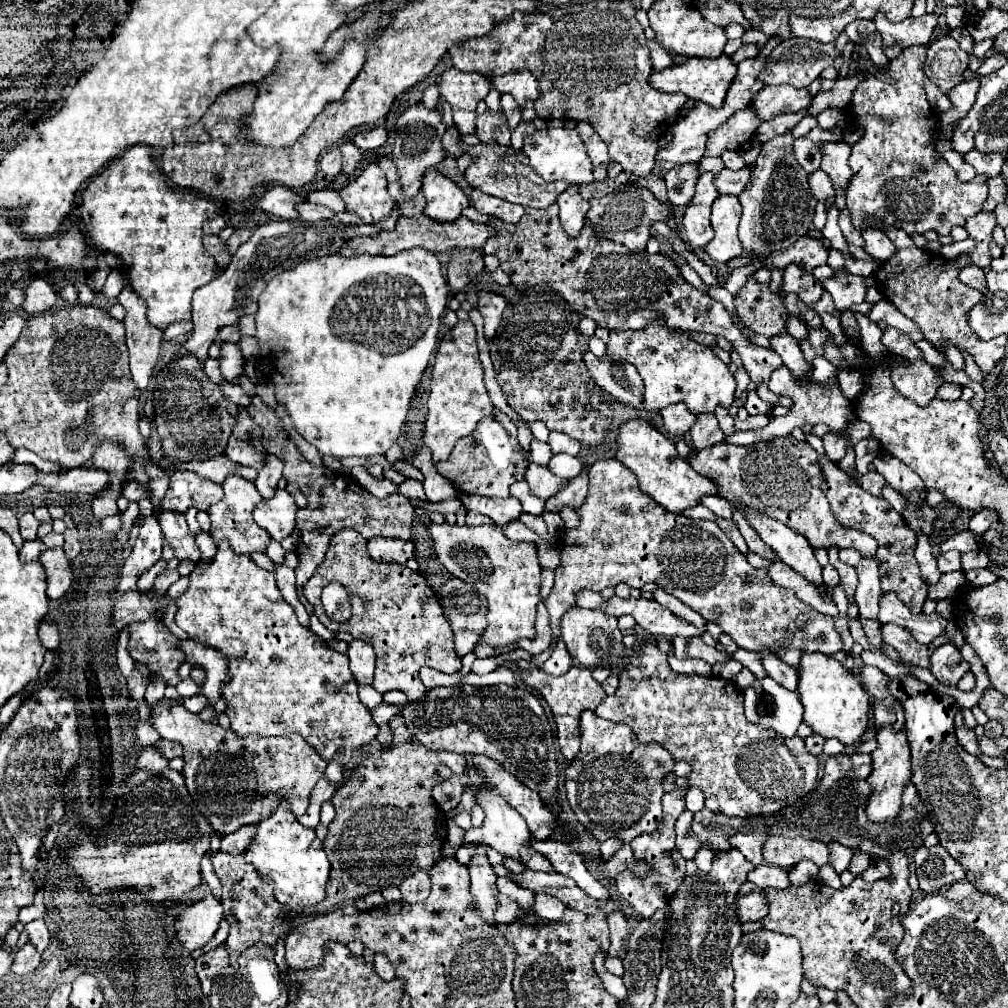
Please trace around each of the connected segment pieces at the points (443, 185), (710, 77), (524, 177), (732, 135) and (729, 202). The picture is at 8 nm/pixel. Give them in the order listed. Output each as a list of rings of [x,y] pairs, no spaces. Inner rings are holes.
[[[427,171],[423,175],[421,193],[425,195],[425,215],[441,221],[441,223],[453,223],[461,217],[461,211],[469,205],[467,195],[447,177],[443,177],[439,171]]]
[[[721,55],[715,59],[687,59],[683,63],[667,67],[661,73],[651,73],[649,85],[659,91],[665,91],[665,93],[683,93],[683,95],[687,95],[687,99],[695,99],[695,101],[701,101],[701,103],[717,109],[717,107],[721,107],[725,93],[727,93],[729,85],[733,83],[733,77],[737,73],[735,69],[737,69],[737,65],[733,65],[731,57],[727,57],[727,55]]]
[[[463,145],[463,153],[469,153],[473,157],[471,165],[465,171],[465,179],[471,187],[477,187],[487,195],[495,195],[495,197],[511,201],[511,203],[521,203],[523,207],[549,207],[551,203],[555,203],[557,195],[569,187],[569,183],[559,183],[559,181],[545,183],[529,167],[523,151],[515,151],[511,147],[503,147],[503,145],[467,147],[467,145]],[[479,159],[483,159],[483,163],[475,163]]]
[[[749,109],[737,111],[737,115],[729,117],[725,127],[719,127],[717,131],[709,133],[705,155],[719,157],[725,149],[739,151],[741,143],[749,141],[755,135],[757,127],[759,127],[759,123],[757,123],[757,119],[753,119],[753,111],[749,111]]]
[[[723,195],[713,203],[711,225],[715,229],[715,237],[711,243],[703,247],[711,259],[725,263],[743,253],[743,245],[737,237],[739,221],[741,221],[741,203],[735,195]]]

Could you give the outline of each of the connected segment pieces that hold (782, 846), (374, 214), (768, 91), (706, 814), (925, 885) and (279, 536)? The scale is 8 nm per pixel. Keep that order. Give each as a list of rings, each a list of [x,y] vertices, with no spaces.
[[[769,835],[763,845],[763,857],[765,857],[765,863],[769,865],[791,869],[801,859],[811,859],[817,865],[825,865],[829,851],[825,843],[807,839],[801,835],[793,839],[785,835]]]
[[[369,163],[359,177],[349,181],[341,191],[339,191],[345,209],[355,211],[365,223],[377,223],[389,211],[393,209],[395,199],[387,193],[387,183],[385,175],[381,175],[381,169],[377,163]]]
[[[763,87],[753,97],[753,111],[759,117],[759,121],[771,121],[779,113],[797,113],[805,107],[809,107],[811,97],[807,89],[795,89],[795,87]]]
[[[707,807],[697,811],[693,817],[693,831],[697,833],[701,843],[709,843],[713,851],[727,851],[731,849],[727,835],[733,833],[741,823],[745,821],[757,821],[761,817],[745,817],[745,819],[729,819],[725,815],[717,815],[713,811],[709,811]]]
[[[941,845],[919,847],[915,851],[917,879],[925,893],[935,893],[965,879],[965,869]]]
[[[277,489],[273,497],[261,499],[257,503],[257,507],[253,509],[253,519],[275,541],[283,541],[295,529],[295,513],[297,513],[297,507],[293,497],[287,491]]]

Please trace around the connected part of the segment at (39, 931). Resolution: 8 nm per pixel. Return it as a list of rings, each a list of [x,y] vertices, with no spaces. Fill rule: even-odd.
[[[37,919],[37,921],[27,923],[27,925],[25,925],[25,933],[31,937],[31,941],[33,941],[33,945],[39,949],[39,953],[49,945],[50,933],[49,929],[47,929],[45,919],[41,919],[41,921]]]

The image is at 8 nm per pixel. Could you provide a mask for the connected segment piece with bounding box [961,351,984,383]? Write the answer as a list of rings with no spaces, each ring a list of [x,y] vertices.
[[[961,351],[965,360],[965,368],[964,371],[969,376],[970,379],[973,381],[983,383],[984,381],[984,374],[978,367],[978,365],[975,363],[973,357],[966,353],[965,351]]]

